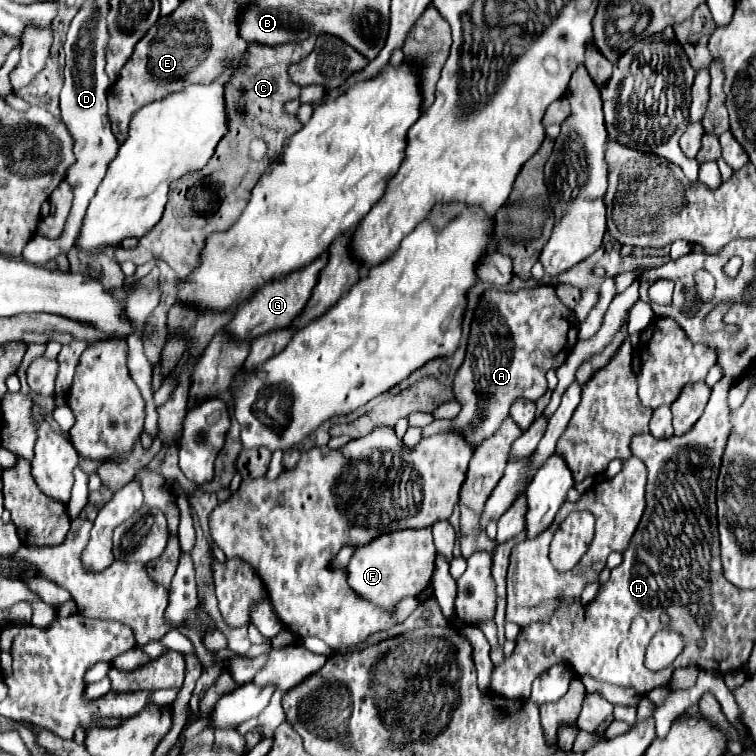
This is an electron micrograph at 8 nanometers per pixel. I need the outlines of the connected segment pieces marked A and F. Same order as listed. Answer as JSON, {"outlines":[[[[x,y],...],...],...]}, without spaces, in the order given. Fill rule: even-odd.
{"outlines":[[[[549,284],[523,288],[519,292],[487,290],[471,326],[465,362],[455,376],[453,392],[455,400],[463,406],[461,414],[455,420],[431,422],[421,428],[421,438],[457,428],[473,446],[479,446],[499,430],[501,420],[509,416],[509,408],[515,400],[527,398],[535,402],[547,392],[545,374],[565,362],[577,344],[577,330],[579,322],[575,314],[561,304],[555,288]]],[[[431,528],[421,530],[397,530],[373,538],[369,544],[359,546],[347,566],[349,586],[365,600],[381,606],[393,608],[399,600],[407,596],[419,596],[429,588],[435,570],[435,544]]]]}

